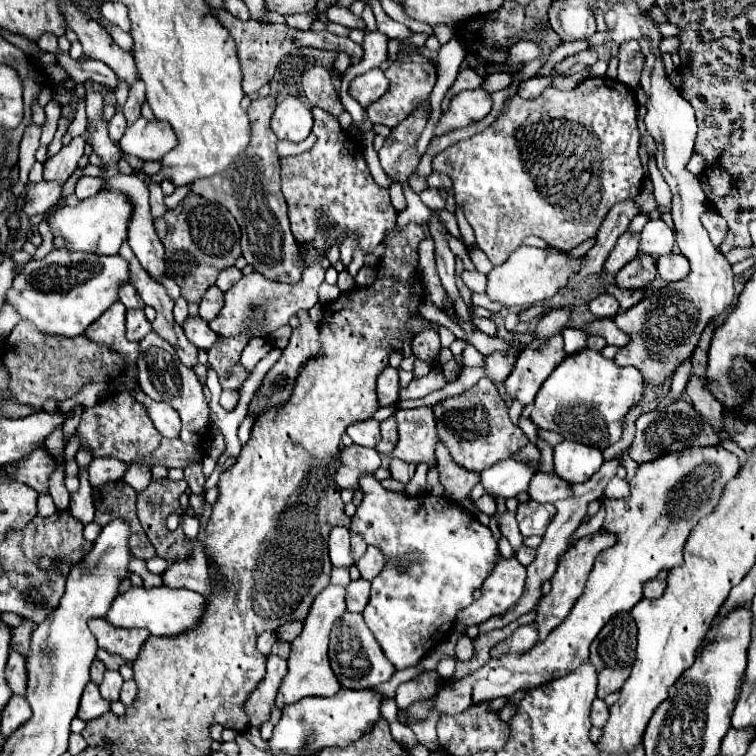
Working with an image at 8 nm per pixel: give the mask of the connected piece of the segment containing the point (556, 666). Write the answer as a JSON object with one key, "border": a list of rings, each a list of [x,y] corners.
{"border":[[[722,445],[716,447],[702,447],[702,449],[684,449],[682,453],[668,453],[666,457],[658,457],[658,461],[648,461],[646,465],[638,467],[638,473],[634,481],[630,483],[632,495],[628,499],[606,499],[606,521],[604,529],[618,535],[618,543],[601,552],[595,560],[594,567],[588,577],[586,589],[582,597],[572,607],[570,615],[558,629],[550,631],[550,637],[546,641],[536,643],[526,655],[502,655],[498,659],[490,659],[482,669],[474,671],[472,677],[464,677],[464,681],[452,681],[438,689],[434,697],[420,699],[406,707],[406,715],[410,721],[426,721],[430,711],[436,709],[440,715],[456,715],[468,709],[470,705],[478,705],[478,701],[492,701],[498,697],[510,697],[516,691],[530,691],[538,685],[544,685],[546,681],[554,681],[554,677],[564,677],[570,673],[570,669],[578,667],[584,659],[588,659],[588,647],[594,641],[594,637],[600,633],[600,629],[620,611],[632,609],[642,599],[642,585],[650,579],[654,579],[662,569],[672,569],[682,565],[682,549],[684,543],[692,531],[692,527],[708,515],[720,495],[724,485],[738,473],[740,461],[734,453],[726,451]]]}

